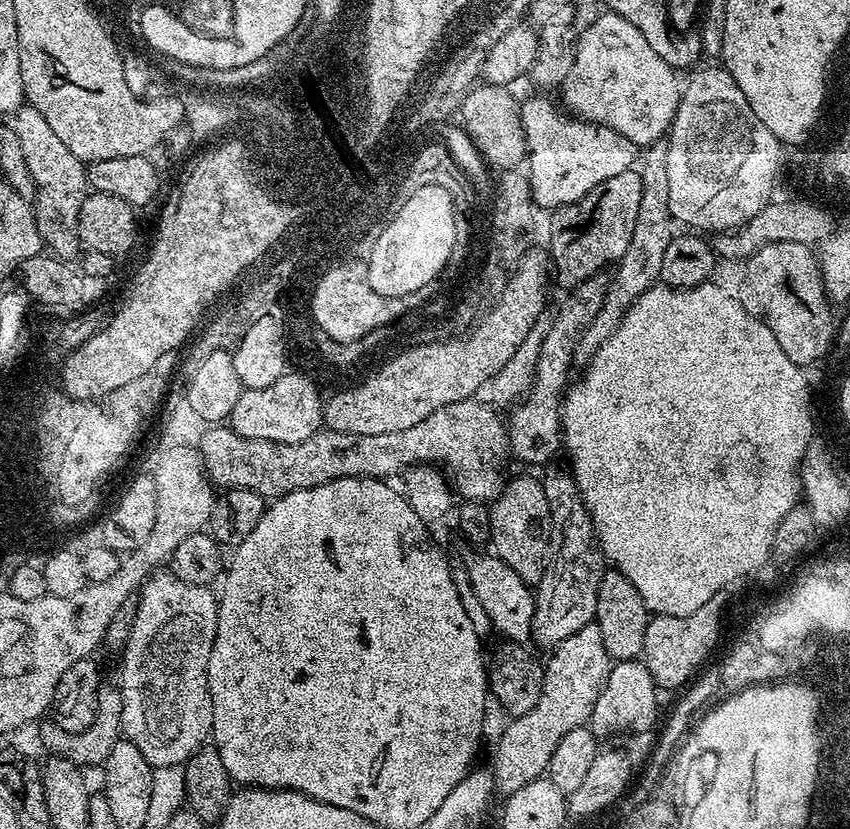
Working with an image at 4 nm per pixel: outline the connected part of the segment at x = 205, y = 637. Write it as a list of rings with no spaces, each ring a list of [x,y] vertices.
[[[160,570],[144,581],[138,592],[136,600],[136,615],[132,617],[132,629],[126,647],[123,649],[124,665],[120,668],[120,680],[118,687],[122,694],[122,722],[120,723],[123,735],[132,741],[138,750],[142,750],[142,758],[152,765],[153,769],[162,766],[174,766],[184,764],[197,752],[209,743],[212,734],[212,723],[214,722],[214,710],[212,709],[212,695],[208,685],[208,663],[210,662],[210,650],[214,646],[216,637],[216,609],[218,607],[218,596],[208,586],[190,586],[182,582],[178,577],[172,575],[171,571]]]

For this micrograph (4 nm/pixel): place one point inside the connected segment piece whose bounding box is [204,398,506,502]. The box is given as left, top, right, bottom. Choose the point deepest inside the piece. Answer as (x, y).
(457, 439)

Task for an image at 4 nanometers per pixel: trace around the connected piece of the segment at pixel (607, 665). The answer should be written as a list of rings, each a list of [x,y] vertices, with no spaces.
[[[595,622],[582,626],[578,634],[570,634],[570,638],[551,649],[549,656],[552,657],[543,665],[544,684],[537,704],[529,713],[515,717],[511,721],[513,724],[506,725],[496,744],[496,757],[492,760],[490,771],[497,793],[517,792],[522,790],[522,786],[541,779],[547,773],[548,763],[558,750],[558,742],[562,742],[570,730],[589,723],[595,703],[614,665]]]

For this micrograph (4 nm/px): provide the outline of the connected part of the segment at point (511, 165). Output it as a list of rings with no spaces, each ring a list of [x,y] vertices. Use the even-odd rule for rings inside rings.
[[[489,82],[477,83],[466,92],[459,111],[459,127],[470,137],[488,168],[496,168],[502,164],[505,171],[510,171],[519,169],[526,160],[528,147],[520,118],[521,101],[516,100],[512,90],[511,87]]]

